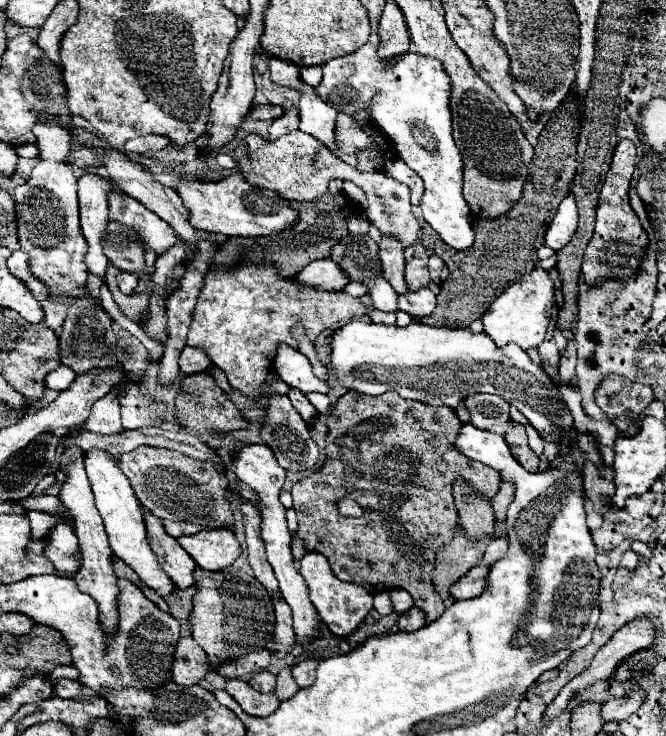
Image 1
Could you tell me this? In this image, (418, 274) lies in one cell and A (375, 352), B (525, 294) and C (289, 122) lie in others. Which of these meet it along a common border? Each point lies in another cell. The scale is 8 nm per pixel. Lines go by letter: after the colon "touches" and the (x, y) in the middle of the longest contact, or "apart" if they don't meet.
A: apart
B: apart
C: apart

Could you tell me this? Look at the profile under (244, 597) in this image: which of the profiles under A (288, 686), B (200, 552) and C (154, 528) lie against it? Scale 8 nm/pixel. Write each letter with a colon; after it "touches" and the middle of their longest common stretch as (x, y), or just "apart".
A: apart
B: touches (209, 570)
C: touches (194, 576)

